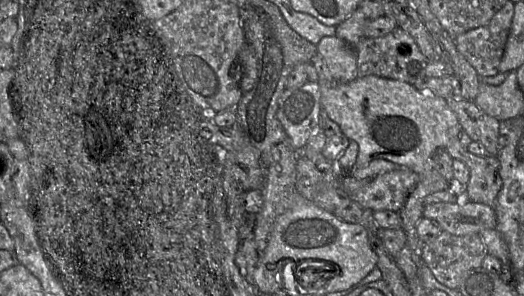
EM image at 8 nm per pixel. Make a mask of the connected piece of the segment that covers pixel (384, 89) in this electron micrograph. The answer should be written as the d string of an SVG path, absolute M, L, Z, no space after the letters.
M319 54L310 64L318 73L322 112L359 146L355 167L364 167L373 159L386 159L418 175L429 173L434 169L433 156L463 132L446 98L421 92L403 81L373 75L337 82Z

